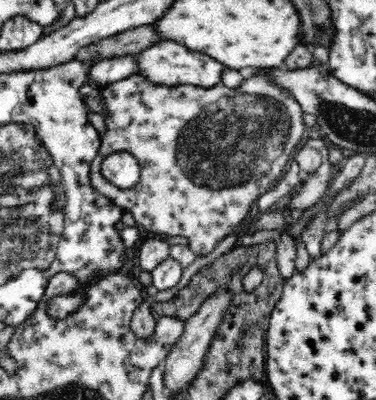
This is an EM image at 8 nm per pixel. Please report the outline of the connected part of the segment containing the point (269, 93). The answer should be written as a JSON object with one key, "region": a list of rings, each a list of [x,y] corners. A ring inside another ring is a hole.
{"region":[[[134,74],[125,80],[120,80],[114,84],[100,86],[100,95],[103,98],[106,108],[111,114],[111,119],[105,119],[107,122],[107,133],[102,135],[102,144],[96,158],[91,162],[90,179],[94,188],[103,196],[105,200],[114,202],[116,207],[120,208],[122,213],[130,213],[135,220],[135,224],[144,226],[146,230],[156,233],[157,236],[180,236],[186,240],[188,248],[198,257],[212,252],[212,249],[220,242],[227,234],[233,232],[234,228],[241,222],[250,209],[252,204],[257,202],[258,198],[262,196],[269,188],[272,188],[282,176],[282,170],[289,166],[288,162],[293,160],[292,152],[300,140],[302,140],[302,132],[305,126],[302,123],[302,114],[300,105],[283,90],[278,90],[277,86],[267,83],[266,77],[247,77],[240,88],[228,88],[224,84],[216,84],[214,88],[204,88],[193,84],[177,84],[176,86],[166,86],[164,84],[156,84],[149,80],[142,74]],[[128,151],[134,155],[134,158],[139,162],[140,174],[139,180],[130,188],[120,188],[114,186],[112,182],[106,180],[101,173],[101,164],[104,158],[110,156],[113,152]]]}

